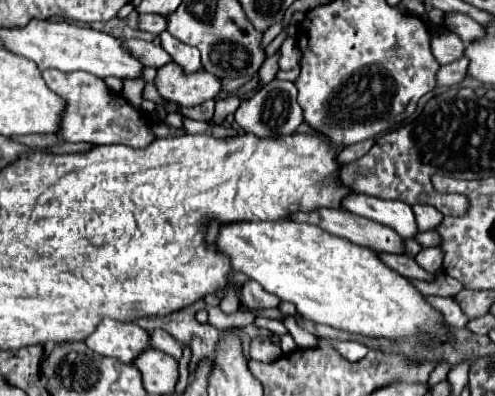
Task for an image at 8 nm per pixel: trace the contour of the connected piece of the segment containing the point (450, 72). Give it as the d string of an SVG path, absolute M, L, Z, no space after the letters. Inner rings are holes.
M457 59L449 65L441 65L439 73L437 73L437 87L451 87L463 81L467 71L467 59Z

